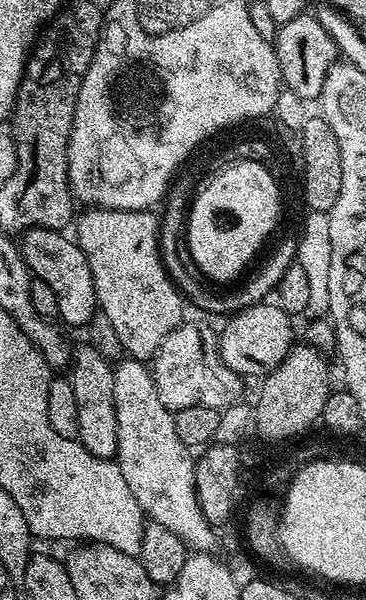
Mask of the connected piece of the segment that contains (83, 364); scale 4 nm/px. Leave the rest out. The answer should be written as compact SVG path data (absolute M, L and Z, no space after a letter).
M81 346L73 348L71 371L68 371L72 393L76 393L77 440L97 459L114 459L117 456L114 369L111 360L105 359L95 347Z

